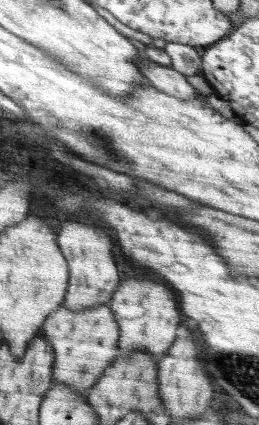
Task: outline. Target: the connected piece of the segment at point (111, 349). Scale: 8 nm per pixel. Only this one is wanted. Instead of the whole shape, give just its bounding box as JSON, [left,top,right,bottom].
[40,303,119,394]

